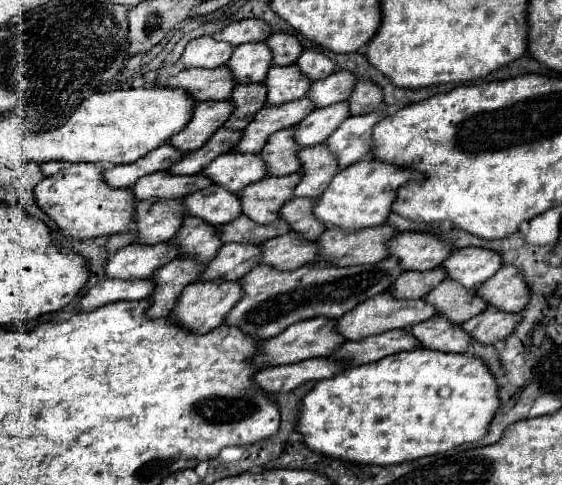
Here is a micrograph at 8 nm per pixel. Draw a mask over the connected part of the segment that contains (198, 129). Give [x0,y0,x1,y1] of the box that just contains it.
[168,101,230,153]

